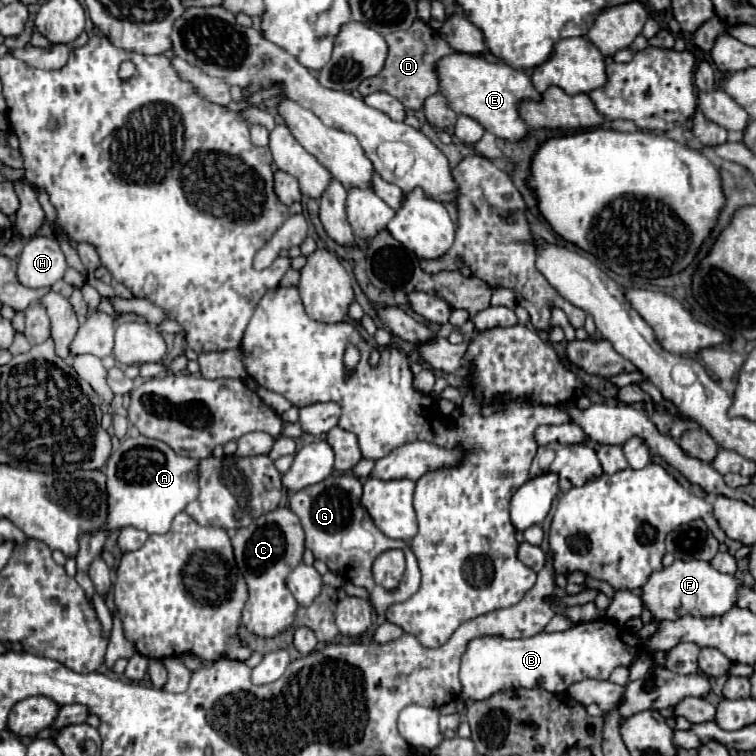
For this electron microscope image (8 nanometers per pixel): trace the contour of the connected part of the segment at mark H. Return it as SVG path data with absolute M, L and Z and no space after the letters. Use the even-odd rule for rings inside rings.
M35 235L21 251L17 279L31 289L51 287L55 281L63 279L65 269L67 261L59 243L53 237Z

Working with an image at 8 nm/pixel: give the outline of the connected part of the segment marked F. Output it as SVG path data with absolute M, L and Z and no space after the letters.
M675 561L671 567L665 567L663 571L657 571L651 575L649 583L643 587L643 605L653 613L657 621L669 619L675 621L683 615L693 615L693 617L719 617L733 609L737 605L739 589L743 583L735 575L719 573L705 561L689 561L681 563Z

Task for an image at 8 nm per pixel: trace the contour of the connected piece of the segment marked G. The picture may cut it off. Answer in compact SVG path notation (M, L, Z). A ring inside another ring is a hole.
M333 475L317 485L311 485L311 487L305 487L305 489L293 493L289 497L289 507L301 519L301 525L305 531L305 547L311 549L315 559L325 561L331 571L339 573L341 577L347 577L351 583L365 587L371 593L371 603L375 605L375 611L381 615L387 611L387 607L409 599L419 589L421 575L419 575L417 559L415 559L413 551L409 549L409 545L405 541L385 537L375 527L367 509L361 505L361 493L363 493L363 487L361 487L357 477ZM390 549L401 549L405 553L405 559L407 559L403 579L401 579L399 587L393 591L387 591L381 585L377 585L373 579L373 573L371 573L373 561L383 551Z

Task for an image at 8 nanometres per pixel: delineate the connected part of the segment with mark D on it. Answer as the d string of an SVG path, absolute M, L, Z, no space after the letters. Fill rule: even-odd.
M417 19L405 31L395 31L395 33L385 35L385 41L387 41L387 47L389 47L387 61L377 75L365 79L359 85L359 93L365 97L365 95L375 93L375 91L385 91L391 97L399 99L407 111L417 111L417 109L423 107L423 101L429 95L439 91L435 61L441 59L443 55L453 53L453 49L449 47L449 43L445 43L445 39L441 39L441 35L437 35L435 29L431 29L421 19Z

